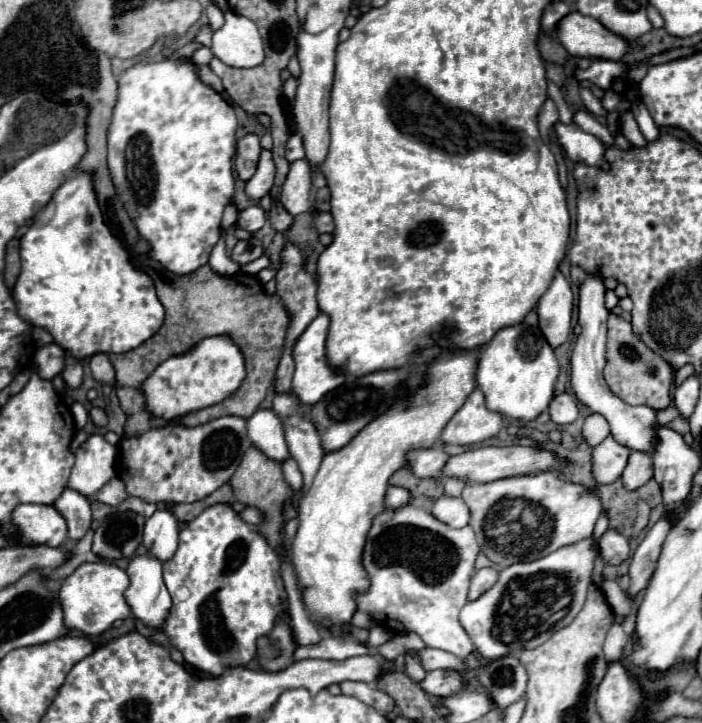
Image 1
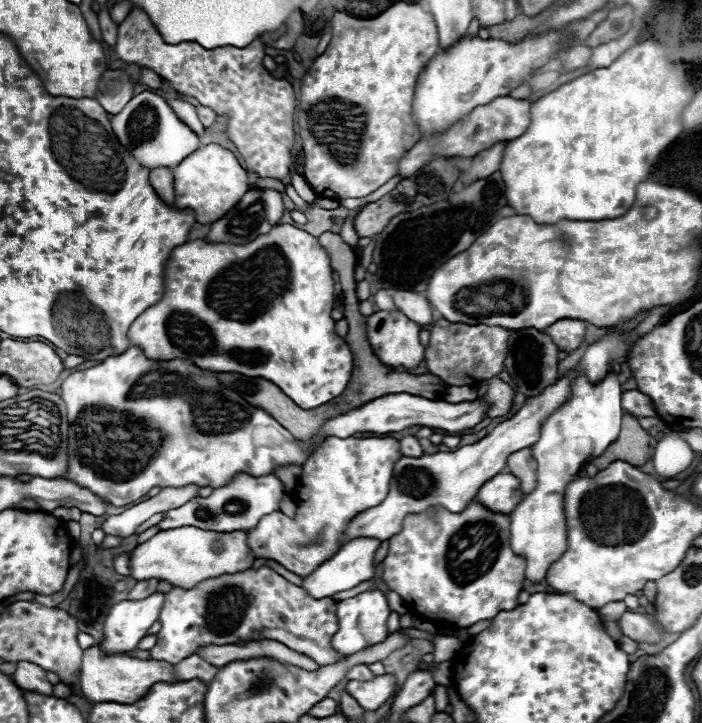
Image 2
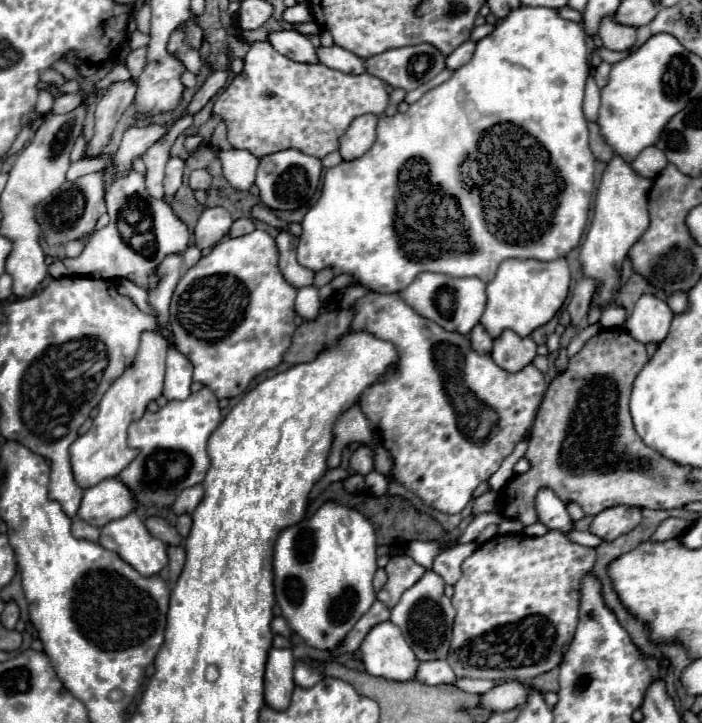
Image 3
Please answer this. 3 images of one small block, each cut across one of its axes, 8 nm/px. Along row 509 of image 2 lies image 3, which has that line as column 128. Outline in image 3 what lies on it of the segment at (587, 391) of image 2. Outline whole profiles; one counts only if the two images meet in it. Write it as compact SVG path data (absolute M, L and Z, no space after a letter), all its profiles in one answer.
M136 512L108 522L102 528L100 546L116 552L142 576L154 576L168 564L166 544L150 536Z

